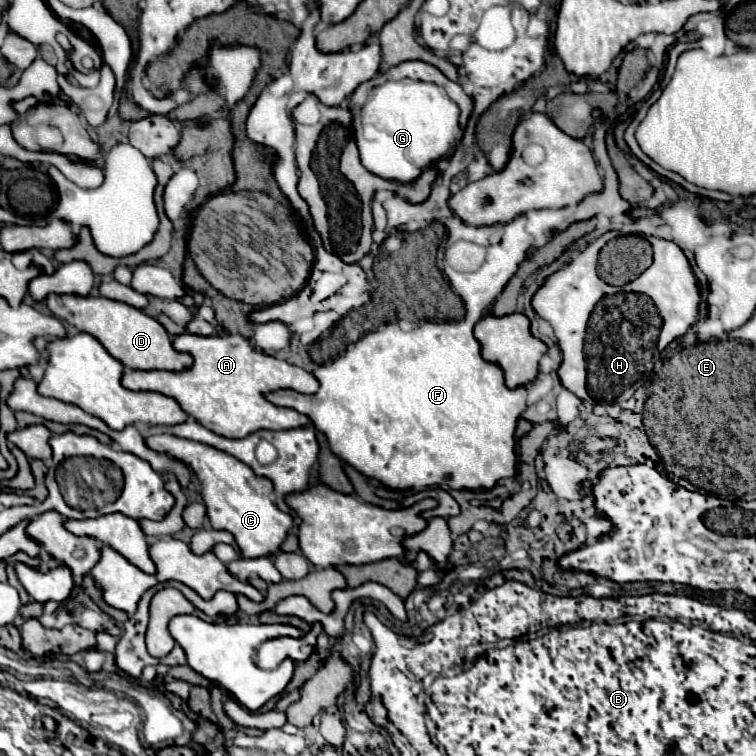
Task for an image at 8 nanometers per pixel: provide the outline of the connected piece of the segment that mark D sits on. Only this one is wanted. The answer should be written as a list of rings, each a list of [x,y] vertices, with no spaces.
[[[48,295],[48,309],[62,321],[68,321],[82,333],[96,337],[104,349],[118,359],[128,369],[158,369],[158,371],[184,371],[190,369],[194,359],[188,353],[180,353],[172,347],[172,337],[166,329],[140,309],[134,309],[120,301],[110,301],[106,297],[78,297],[78,295]]]

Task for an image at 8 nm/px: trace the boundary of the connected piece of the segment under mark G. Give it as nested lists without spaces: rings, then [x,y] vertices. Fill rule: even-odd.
[[[404,61],[396,67],[390,67],[386,73],[380,73],[360,84],[351,96],[351,103],[354,117],[353,139],[358,145],[362,165],[382,179],[414,183],[422,173],[418,171],[418,167],[428,169],[432,167],[432,163],[452,151],[456,139],[463,133],[459,119],[464,123],[468,121],[474,101],[456,81],[444,77],[430,63]],[[442,87],[448,91],[448,95]]]

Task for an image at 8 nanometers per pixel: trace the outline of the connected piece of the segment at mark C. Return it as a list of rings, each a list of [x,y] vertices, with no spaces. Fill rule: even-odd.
[[[154,435],[146,439],[148,447],[154,451],[176,457],[192,467],[192,471],[202,481],[202,497],[208,509],[208,517],[214,529],[226,529],[234,535],[236,545],[246,559],[254,557],[272,557],[280,551],[282,541],[288,531],[294,527],[290,515],[282,513],[270,499],[272,481],[264,477],[256,477],[252,469],[232,455],[224,455],[224,451],[216,451],[214,447],[204,447],[202,443],[188,443],[188,439],[176,439],[174,435]]]

